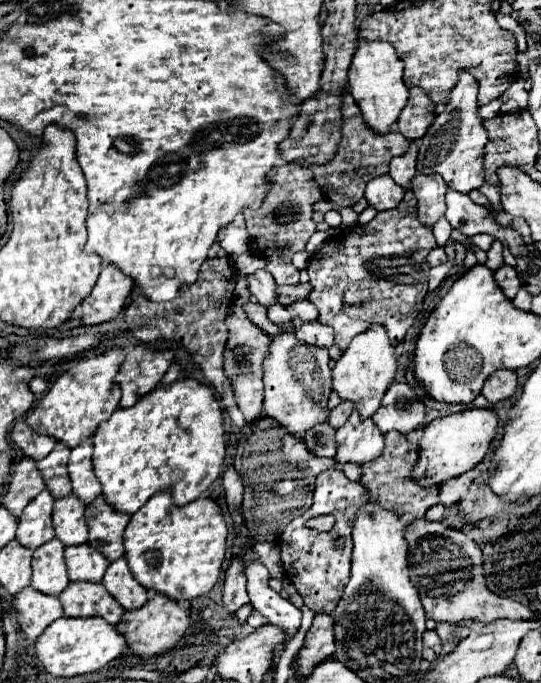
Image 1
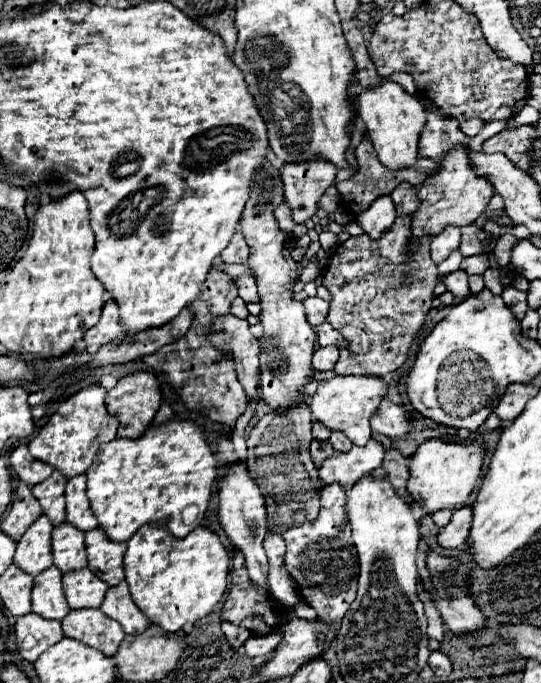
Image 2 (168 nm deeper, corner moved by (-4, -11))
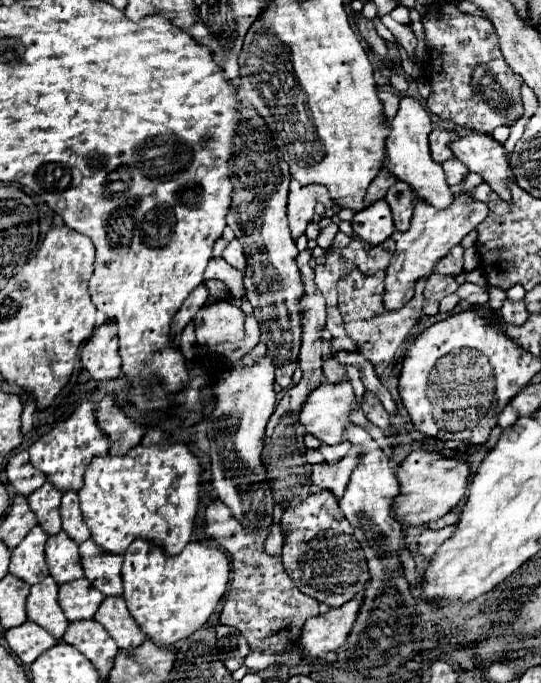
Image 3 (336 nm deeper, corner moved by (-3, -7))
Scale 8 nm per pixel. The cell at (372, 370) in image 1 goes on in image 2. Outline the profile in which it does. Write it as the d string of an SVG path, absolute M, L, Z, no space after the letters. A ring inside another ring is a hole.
M335 375L333 379L319 385L311 397L311 411L317 421L329 429L343 431L355 445L363 445L371 439L369 421L377 413L383 397L387 393L387 383L373 375Z

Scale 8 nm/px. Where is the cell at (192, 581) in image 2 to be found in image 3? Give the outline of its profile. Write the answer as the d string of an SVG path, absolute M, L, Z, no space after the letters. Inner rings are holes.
M136 539L124 553L122 579L122 597L138 627L158 647L172 647L176 641L190 637L206 625L220 599L226 595L230 565L222 551L204 543L188 543L180 555L168 557L154 543Z

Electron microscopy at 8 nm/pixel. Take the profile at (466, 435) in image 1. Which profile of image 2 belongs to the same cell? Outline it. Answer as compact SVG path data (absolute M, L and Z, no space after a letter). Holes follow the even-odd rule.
M429 439L419 449L415 455L409 459L409 481L407 481L407 491L417 501L425 513L433 513L439 509L451 509L451 507L463 507L469 499L469 495L475 491L479 479L481 479L481 467L483 467L483 457L485 457L485 445L479 441L471 445L461 445L461 443L447 443L441 439Z

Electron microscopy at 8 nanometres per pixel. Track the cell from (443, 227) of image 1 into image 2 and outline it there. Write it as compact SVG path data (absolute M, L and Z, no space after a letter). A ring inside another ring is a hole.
M455 249L455 251L451 251L449 255L447 255L447 259L445 261L441 261L439 263L439 281L445 277L445 275L449 275L449 273L453 273L453 271L457 271L459 269L459 265L461 265L461 253Z

